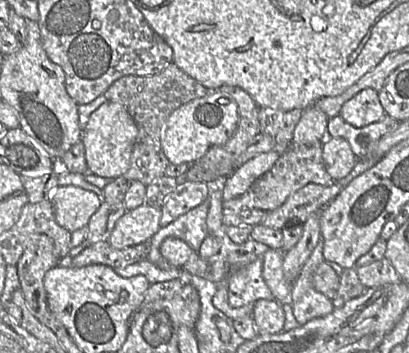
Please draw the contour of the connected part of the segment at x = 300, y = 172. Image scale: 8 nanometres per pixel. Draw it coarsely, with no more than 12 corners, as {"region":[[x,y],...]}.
{"region":[[322,144],[290,146],[223,210],[269,212],[309,183],[335,181]]}

